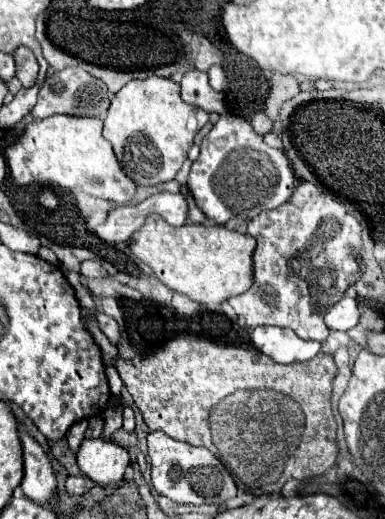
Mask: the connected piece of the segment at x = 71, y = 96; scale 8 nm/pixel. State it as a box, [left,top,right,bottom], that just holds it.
[32,68,110,120]

